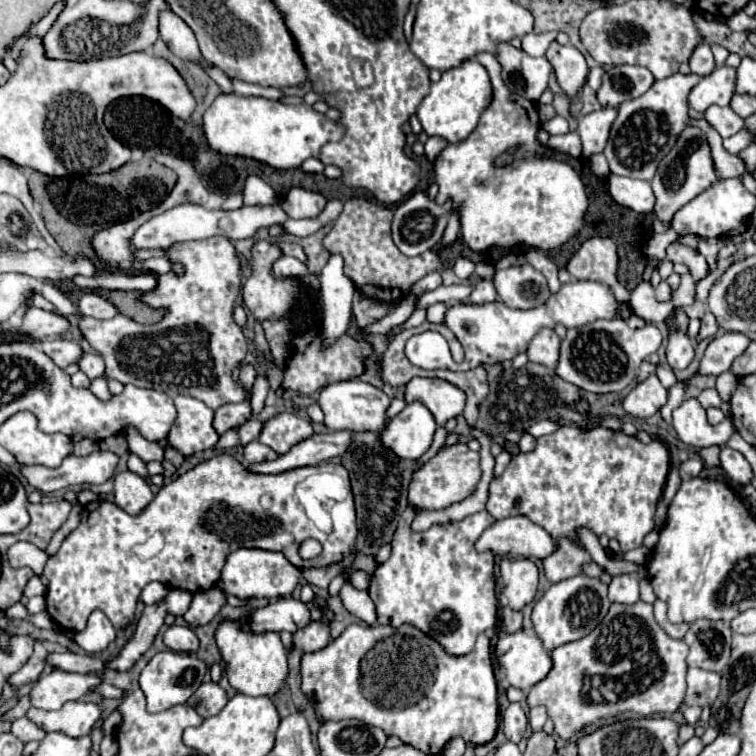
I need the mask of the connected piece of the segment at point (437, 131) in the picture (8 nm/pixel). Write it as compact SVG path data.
M471 58L457 68L445 70L441 80L431 84L429 94L419 104L417 118L427 136L443 138L449 144L459 144L461 140L467 140L467 136L477 128L479 118L489 106L489 102L491 102L491 82L487 70Z

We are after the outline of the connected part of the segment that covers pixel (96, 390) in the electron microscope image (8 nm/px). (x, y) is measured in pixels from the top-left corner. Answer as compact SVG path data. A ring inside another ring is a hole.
M97 378L97 380L93 380L91 382L91 386L89 386L89 390L99 398L99 400L111 400L111 392L109 392L109 388L107 388L107 380L105 378Z

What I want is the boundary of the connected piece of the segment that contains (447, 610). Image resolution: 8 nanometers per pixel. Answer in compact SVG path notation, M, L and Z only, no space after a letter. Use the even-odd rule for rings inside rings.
M407 508L399 518L391 556L375 568L371 578L369 594L377 608L377 624L401 626L409 622L435 638L449 654L467 654L477 636L497 622L493 554L473 548L481 532L493 524L493 518L487 510L481 510L455 524L413 532L413 514L413 508Z

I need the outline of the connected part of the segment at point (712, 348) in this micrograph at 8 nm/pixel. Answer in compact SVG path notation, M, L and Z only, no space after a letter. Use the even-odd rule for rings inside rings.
M725 332L723 336L715 336L705 348L705 356L699 364L699 374L719 376L727 372L737 356L745 352L751 344L751 338L741 332Z

